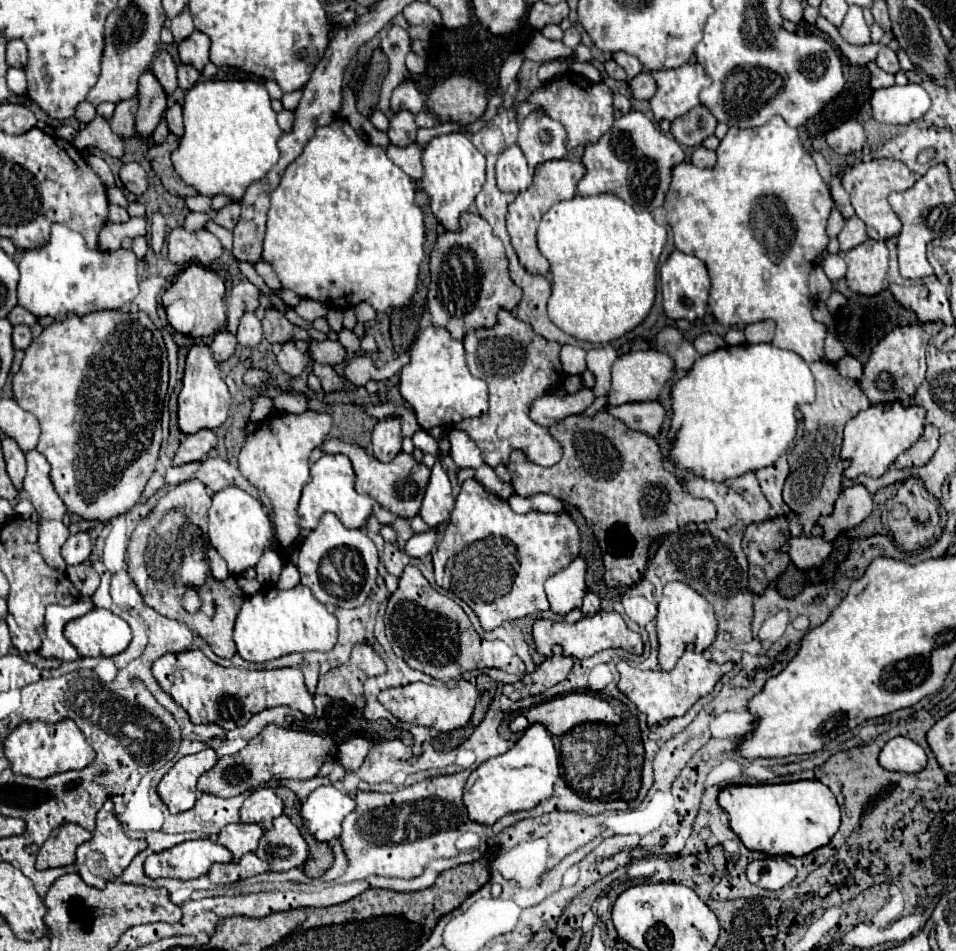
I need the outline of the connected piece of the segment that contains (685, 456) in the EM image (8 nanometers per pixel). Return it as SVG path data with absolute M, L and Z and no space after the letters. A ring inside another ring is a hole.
M737 344L723 346L693 362L689 372L671 386L671 428L669 442L675 468L689 470L711 482L725 482L729 478L757 472L775 464L785 454L791 440L797 436L795 410L799 404L815 400L815 384L809 364L795 352L777 348L773 344Z

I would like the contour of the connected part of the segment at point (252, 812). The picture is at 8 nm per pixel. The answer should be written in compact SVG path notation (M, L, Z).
M259 788L251 792L239 810L241 822L255 822L263 830L269 830L273 826L273 820L281 814L283 802L273 788Z

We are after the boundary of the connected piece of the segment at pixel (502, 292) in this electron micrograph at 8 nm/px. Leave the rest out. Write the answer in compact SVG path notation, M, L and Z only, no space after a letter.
M463 212L461 218L459 218L459 222L461 222L461 232L445 232L445 234L441 234L437 238L437 244L435 244L433 252L431 252L431 284L429 284L429 294L427 294L427 306L429 306L429 312L433 316L433 326L447 328L455 340L463 340L463 336L465 336L465 332L469 328L489 328L489 326L493 326L497 322L497 312L501 308L513 310L519 304L519 300L521 300L521 288L509 276L509 262L507 262L503 244L501 244L501 240L497 236L493 236L493 230L489 228L489 224L479 214L471 214L471 212Z

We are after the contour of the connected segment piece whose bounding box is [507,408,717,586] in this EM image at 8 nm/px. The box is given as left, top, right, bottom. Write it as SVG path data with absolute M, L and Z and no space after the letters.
M601 408L595 416L591 418L581 418L581 416L567 416L559 420L557 424L549 426L549 434L561 444L563 456L555 466L539 466L535 462L529 462L525 452L513 450L511 452L511 462L509 462L509 474L511 474L511 484L519 496L535 496L535 494L551 494L555 498L561 498L575 506L591 526L597 544L601 548L603 564L605 564L605 574L603 580L607 586L619 586L619 584L635 584L641 580L647 568L647 550L651 542L673 528L679 526L679 514L689 514L689 522L709 522L715 518L717 510L709 500L699 500L689 496L679 480L669 474L663 464L661 464L661 452L657 442L637 430L625 428L621 420L613 418L607 408Z

